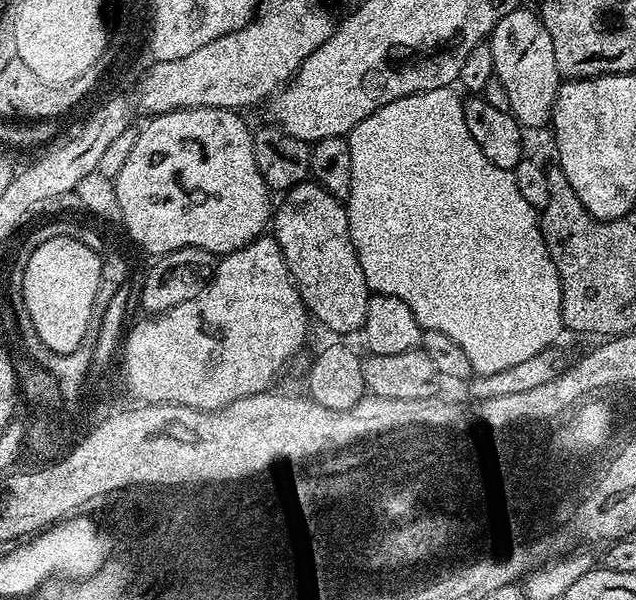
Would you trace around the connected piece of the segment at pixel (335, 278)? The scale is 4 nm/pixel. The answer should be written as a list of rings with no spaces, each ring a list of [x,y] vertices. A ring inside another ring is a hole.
[[[313,179],[293,185],[283,197],[272,213],[272,236],[284,255],[290,278],[298,286],[307,314],[334,333],[357,334],[368,315],[372,294],[352,247],[345,204]]]

